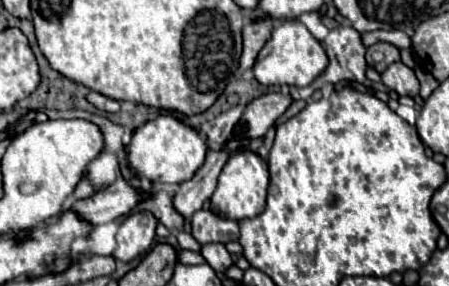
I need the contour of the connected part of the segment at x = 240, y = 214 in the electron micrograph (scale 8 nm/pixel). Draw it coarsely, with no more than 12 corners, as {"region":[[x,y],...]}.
{"region":[[235,152],[223,166],[211,210],[253,218],[265,208],[267,162]]}

